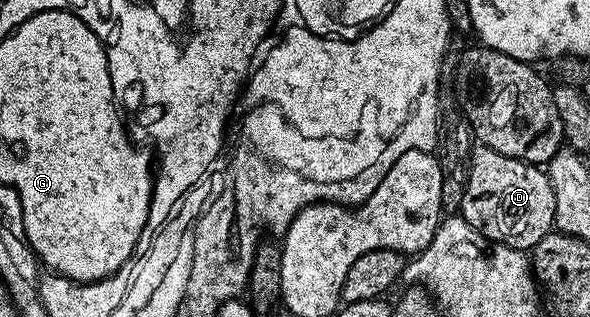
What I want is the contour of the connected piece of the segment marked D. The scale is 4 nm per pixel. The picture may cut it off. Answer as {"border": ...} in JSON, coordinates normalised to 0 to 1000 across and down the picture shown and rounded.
{"border":[[[815,454],[805,457],[798,470],[797,539],[790,558],[780,685],[793,707],[800,707],[800,719],[807,732],[814,732],[836,763],[898,795],[924,738],[934,735],[941,722],[941,669],[942,618],[936,606],[931,546],[917,521],[883,511]]]}

